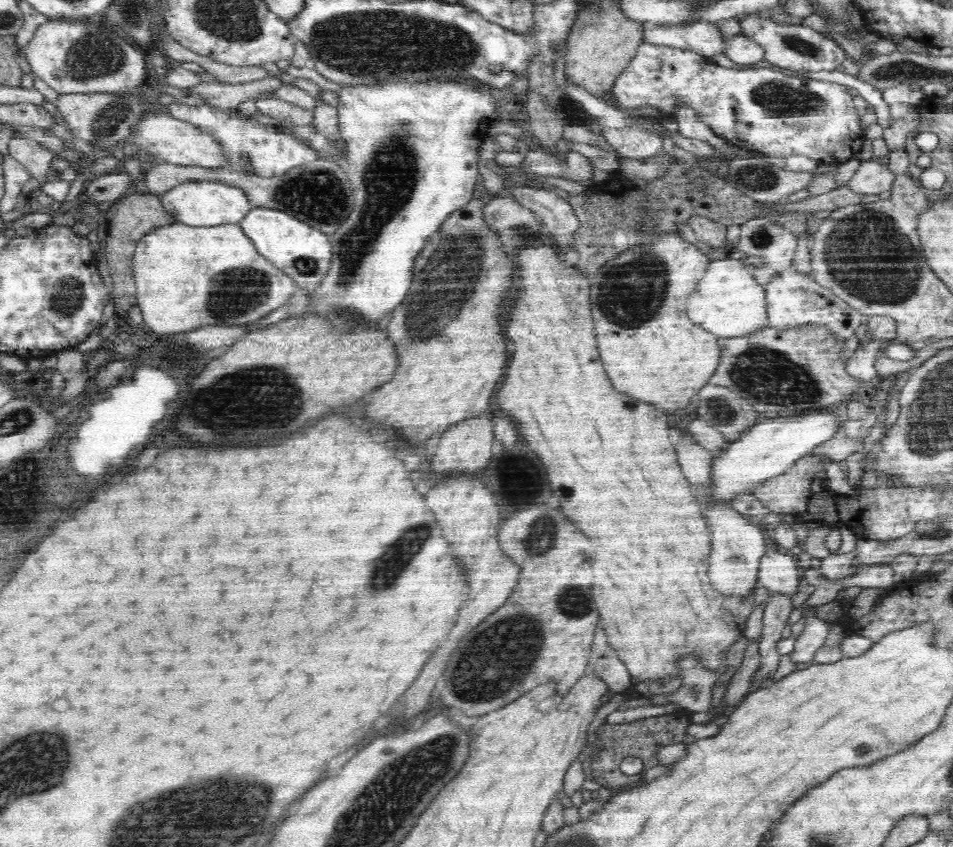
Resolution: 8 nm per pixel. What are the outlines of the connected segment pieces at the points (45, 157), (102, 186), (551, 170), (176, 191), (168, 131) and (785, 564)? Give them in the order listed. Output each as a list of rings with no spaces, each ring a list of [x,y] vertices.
[[[14,136],[8,143],[9,154],[18,160],[30,174],[30,178],[46,180],[47,172],[51,169],[50,163],[55,154],[47,148],[41,147],[31,138]]]
[[[119,169],[91,179],[91,183],[85,189],[87,200],[92,203],[111,202],[124,196],[132,184],[132,176],[125,170]]]
[[[532,147],[530,150],[524,155],[524,160],[521,165],[521,169],[517,170],[515,168],[510,167],[512,170],[519,171],[529,178],[532,176],[554,176],[556,178],[565,178],[568,180],[574,180],[579,182],[580,180],[592,180],[592,163],[583,155],[574,151],[570,151],[565,155],[557,154],[550,151],[541,151],[539,147]]]
[[[184,181],[158,197],[163,210],[174,222],[193,227],[239,223],[252,209],[242,190],[216,181]]]
[[[164,113],[143,115],[139,122],[131,129],[129,137],[122,141],[119,153],[122,156],[134,154],[134,150],[148,152],[154,160],[159,162],[177,164],[178,166],[201,166],[202,168],[220,168],[227,164],[227,156],[224,156],[223,144],[216,139],[214,133],[205,133],[205,130],[197,128],[195,124],[167,116]]]
[[[768,548],[759,562],[758,582],[776,594],[794,596],[801,580],[797,557]]]

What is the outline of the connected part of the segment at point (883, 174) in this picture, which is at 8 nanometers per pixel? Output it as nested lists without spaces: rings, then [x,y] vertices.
[[[884,160],[862,161],[847,187],[856,194],[880,194],[891,190],[896,174],[890,172]]]

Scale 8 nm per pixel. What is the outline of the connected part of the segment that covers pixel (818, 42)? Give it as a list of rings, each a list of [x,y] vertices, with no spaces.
[[[770,10],[752,11],[746,18],[740,18],[742,34],[758,43],[763,48],[763,58],[776,67],[790,68],[795,71],[832,71],[842,69],[842,62],[848,55],[834,40],[822,36],[820,32],[808,26],[796,24],[778,24],[768,18]]]

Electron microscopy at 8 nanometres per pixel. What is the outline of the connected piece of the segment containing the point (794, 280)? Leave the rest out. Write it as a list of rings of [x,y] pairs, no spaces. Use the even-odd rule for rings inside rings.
[[[794,266],[784,267],[774,280],[766,284],[766,312],[770,328],[802,328],[804,324],[820,324],[833,336],[850,339],[865,317],[859,310],[838,298],[828,288],[814,282],[810,276],[800,276]]]

